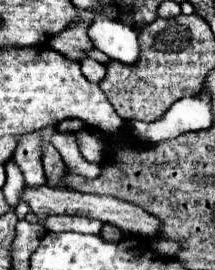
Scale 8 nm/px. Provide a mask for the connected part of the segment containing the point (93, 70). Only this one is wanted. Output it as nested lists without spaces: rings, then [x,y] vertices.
[[[87,58],[81,62],[81,70],[83,70],[83,76],[89,80],[89,82],[101,82],[103,76],[105,76],[105,66],[99,64],[97,60],[93,58]]]

